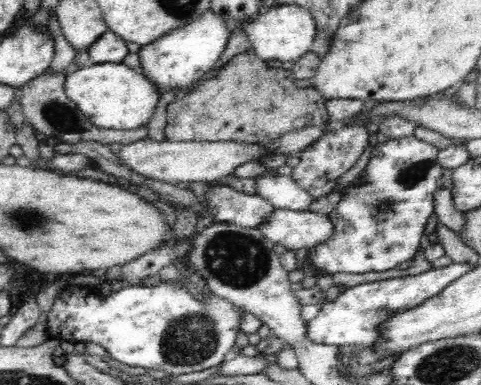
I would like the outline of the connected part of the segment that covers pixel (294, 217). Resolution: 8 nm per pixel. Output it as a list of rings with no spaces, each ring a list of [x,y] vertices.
[[[276,209],[259,225],[258,230],[271,243],[289,251],[309,250],[333,236],[331,219],[311,211]]]

